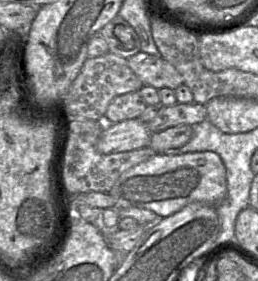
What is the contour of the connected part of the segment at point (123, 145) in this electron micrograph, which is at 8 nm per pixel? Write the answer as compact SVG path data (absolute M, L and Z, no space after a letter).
M104 117L104 123L108 128L101 133L96 143L100 153L111 154L149 147L152 134L139 118L111 123Z

